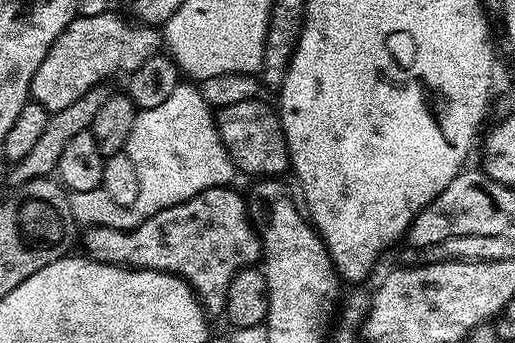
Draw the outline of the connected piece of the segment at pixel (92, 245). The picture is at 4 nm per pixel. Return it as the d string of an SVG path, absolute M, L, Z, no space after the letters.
M224 186L198 192L180 204L169 206L136 228L87 228L82 233L86 255L102 264L121 264L129 268L155 268L182 276L199 297L208 313L222 313L227 306L229 282L242 268L252 267L260 259L261 241L251 222L244 193Z

